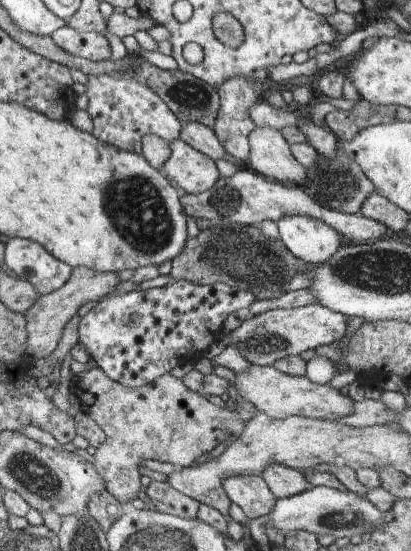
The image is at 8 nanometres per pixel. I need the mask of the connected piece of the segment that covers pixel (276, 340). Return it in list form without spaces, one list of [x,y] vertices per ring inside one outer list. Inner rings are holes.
[[[320,303],[269,310],[265,314],[246,319],[239,328],[228,335],[223,335],[221,340],[204,353],[203,357],[211,359],[220,355],[226,347],[235,346],[250,365],[274,365],[277,360],[287,356],[299,356],[310,349],[316,350],[324,345],[339,343],[347,334],[349,321],[347,316],[334,312]]]

